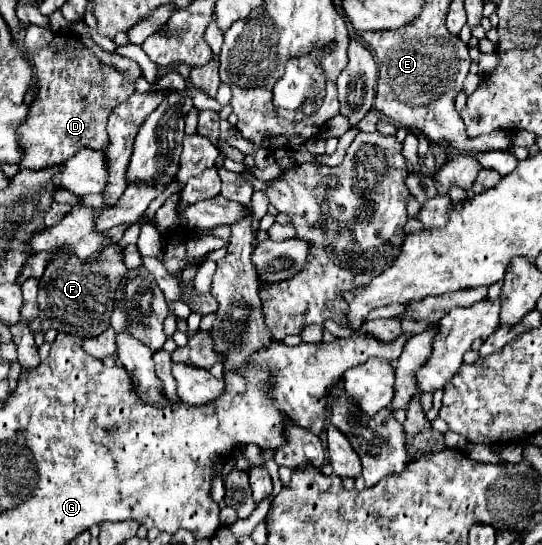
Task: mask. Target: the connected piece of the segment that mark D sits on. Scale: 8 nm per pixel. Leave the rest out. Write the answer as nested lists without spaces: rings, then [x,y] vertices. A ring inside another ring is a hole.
[[[29,26],[27,30],[25,52],[31,58],[41,86],[29,108],[29,116],[17,128],[17,142],[23,148],[19,170],[43,170],[57,166],[69,160],[69,156],[75,156],[81,148],[107,148],[107,118],[115,106],[135,92],[133,82],[121,76],[115,68],[103,66],[92,50],[77,46],[79,42],[69,32],[55,34],[49,42],[45,42],[45,28]]]

